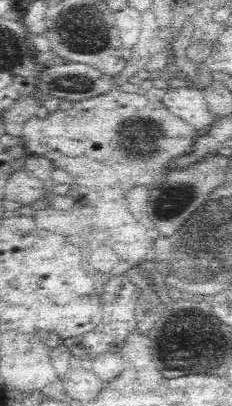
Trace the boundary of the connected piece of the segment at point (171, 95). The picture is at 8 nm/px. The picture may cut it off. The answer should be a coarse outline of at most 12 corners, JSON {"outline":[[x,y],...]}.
{"outline":[[168,89],[162,101],[195,131],[214,116],[202,90]]}

